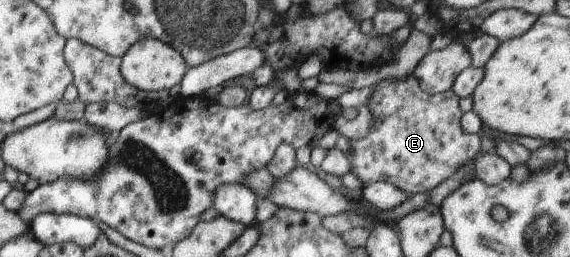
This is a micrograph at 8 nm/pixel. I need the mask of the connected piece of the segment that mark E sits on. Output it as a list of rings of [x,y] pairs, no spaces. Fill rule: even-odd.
[[[414,74],[403,80],[381,80],[375,86],[367,103],[367,108],[373,112],[375,125],[365,138],[348,140],[351,149],[347,155],[350,172],[361,181],[362,188],[385,180],[403,193],[427,193],[473,161],[481,150],[481,138],[477,134],[465,132],[461,126],[463,112],[460,109],[460,98],[452,88],[442,93],[429,94],[421,88]]]

